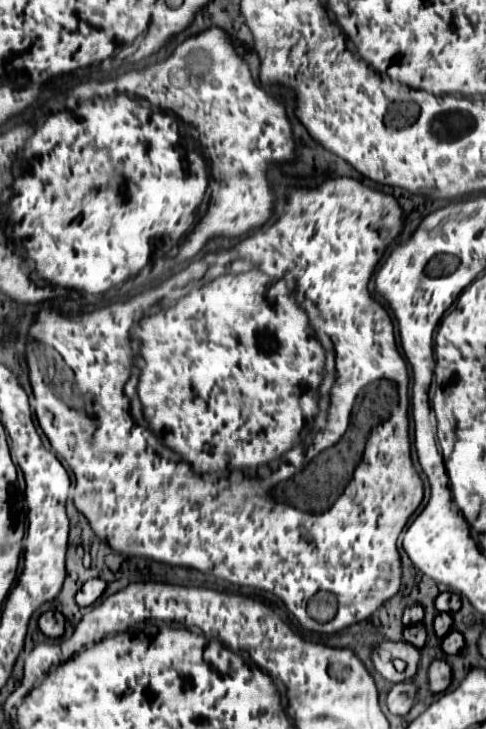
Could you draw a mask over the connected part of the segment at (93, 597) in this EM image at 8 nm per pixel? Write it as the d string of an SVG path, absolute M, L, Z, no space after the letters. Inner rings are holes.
M92 578L92 580L84 582L84 586L76 594L76 604L82 606L82 608L92 606L102 596L104 588L106 588L106 582L100 580L100 578Z

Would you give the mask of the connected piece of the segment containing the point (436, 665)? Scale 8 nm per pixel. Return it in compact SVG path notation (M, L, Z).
M434 660L428 668L428 686L430 686L430 692L438 694L438 692L444 692L448 688L452 680L452 670L450 670L450 664L444 662L444 660Z

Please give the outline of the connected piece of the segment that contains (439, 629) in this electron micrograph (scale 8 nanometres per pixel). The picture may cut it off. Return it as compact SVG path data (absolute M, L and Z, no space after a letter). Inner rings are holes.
M446 612L438 614L438 616L434 618L434 632L436 632L436 636L438 636L438 638L444 638L450 630L452 630L452 616L446 614Z

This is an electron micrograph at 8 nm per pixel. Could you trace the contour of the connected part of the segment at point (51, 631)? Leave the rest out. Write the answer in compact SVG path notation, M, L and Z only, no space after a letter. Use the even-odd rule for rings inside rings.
M44 612L38 620L38 626L40 630L46 634L46 636L52 636L52 638L60 638L64 634L64 622L62 618L56 614L56 612Z

